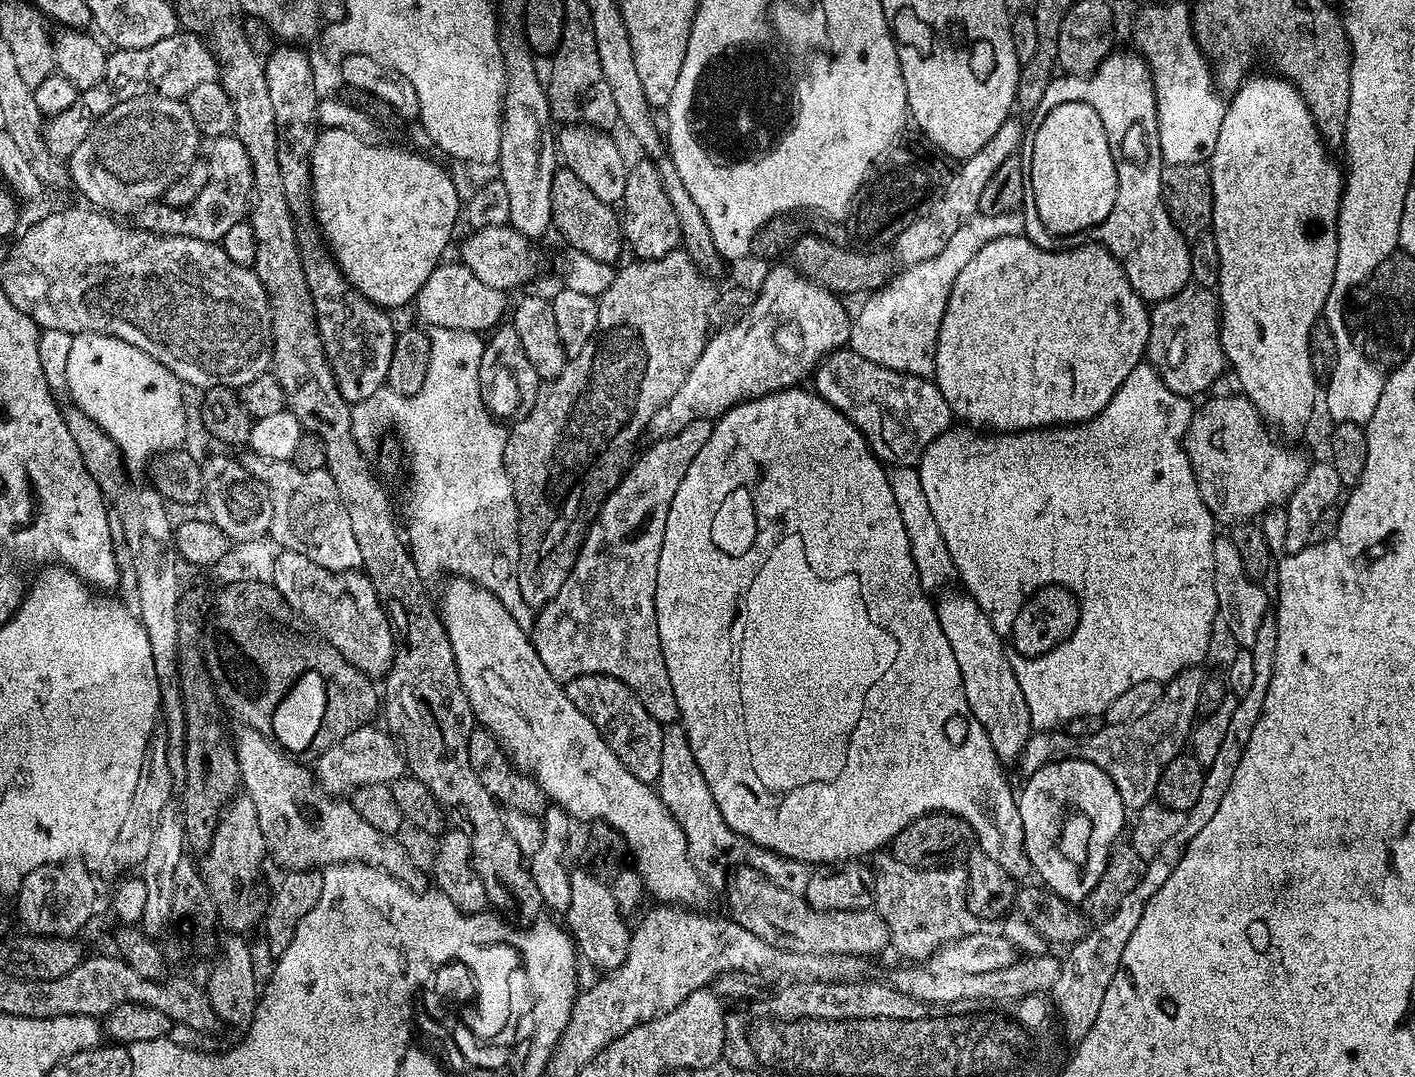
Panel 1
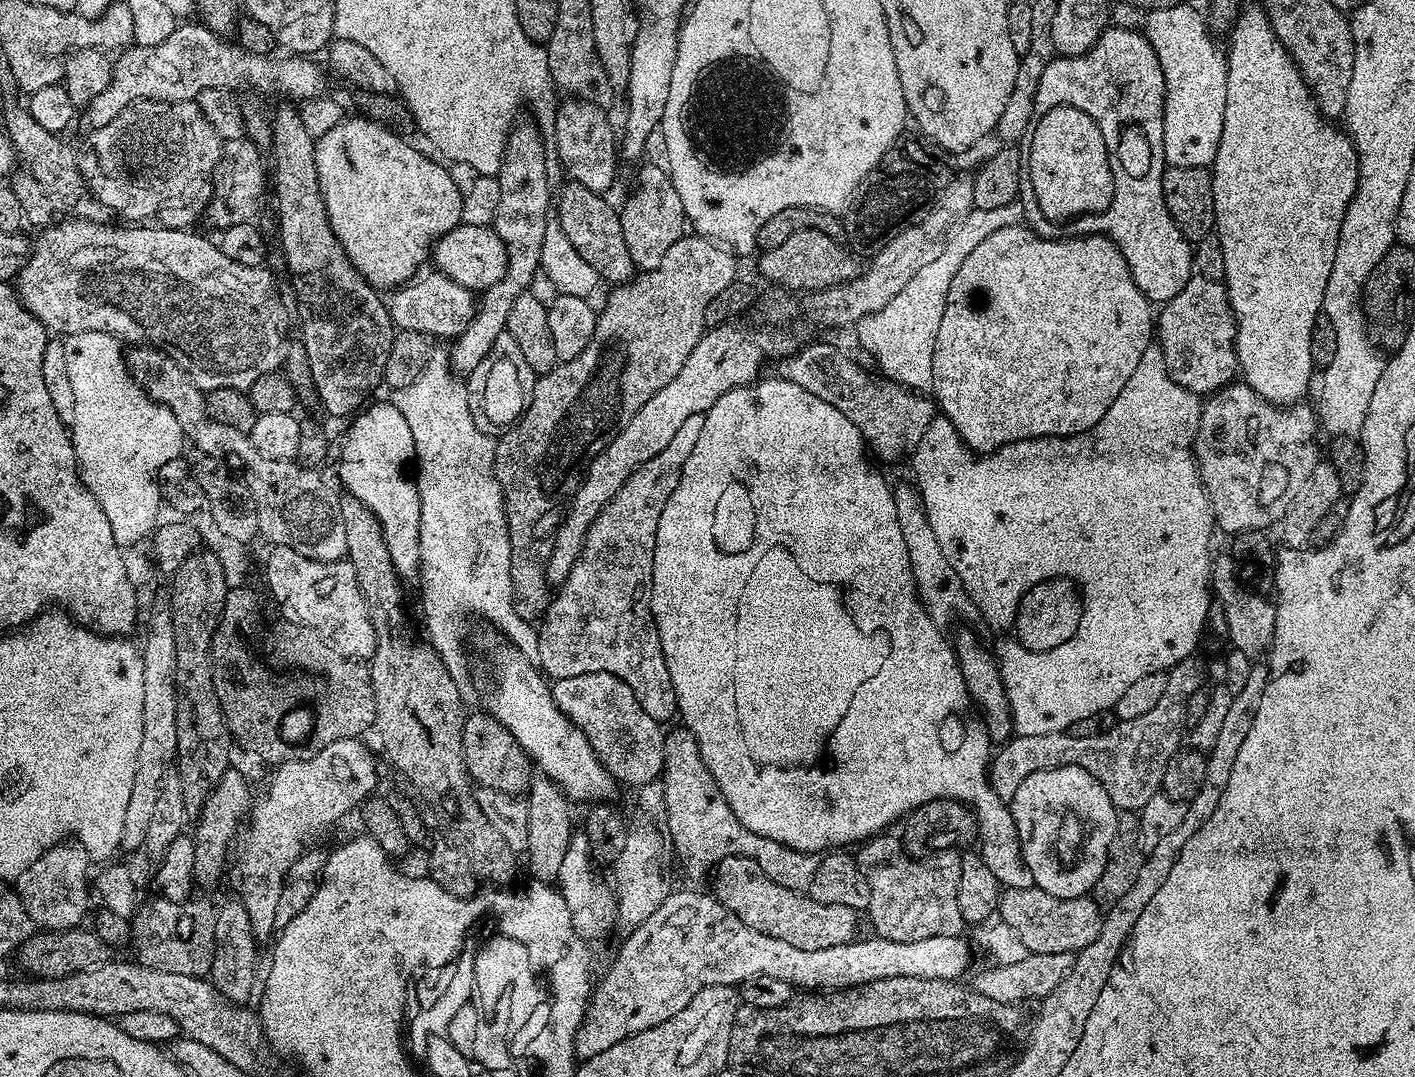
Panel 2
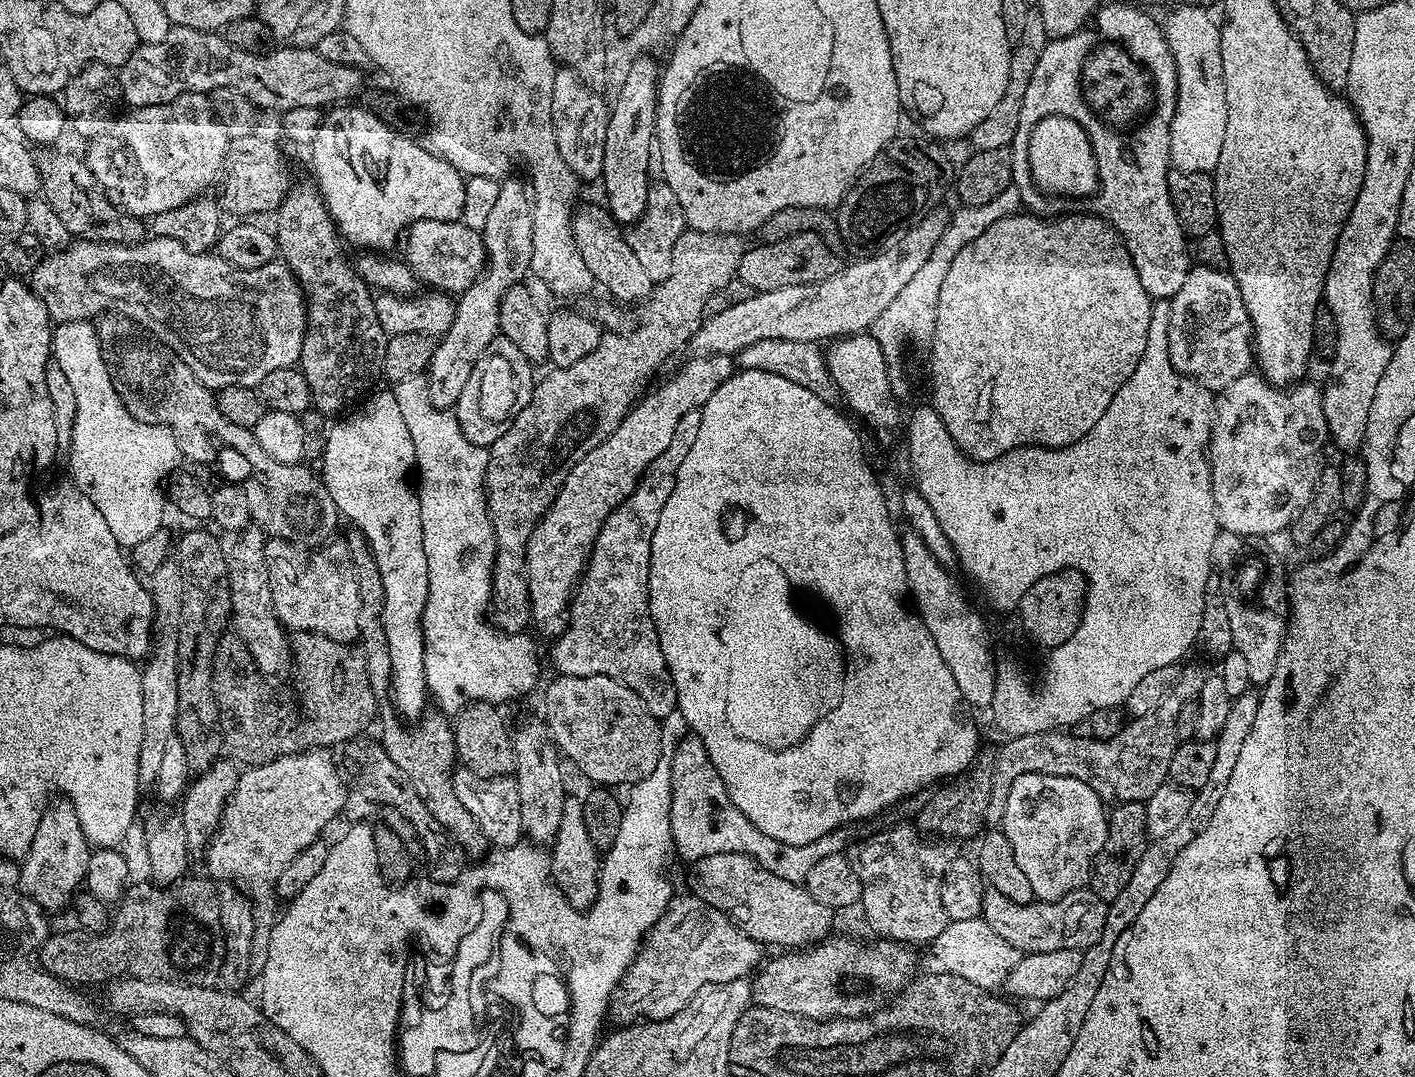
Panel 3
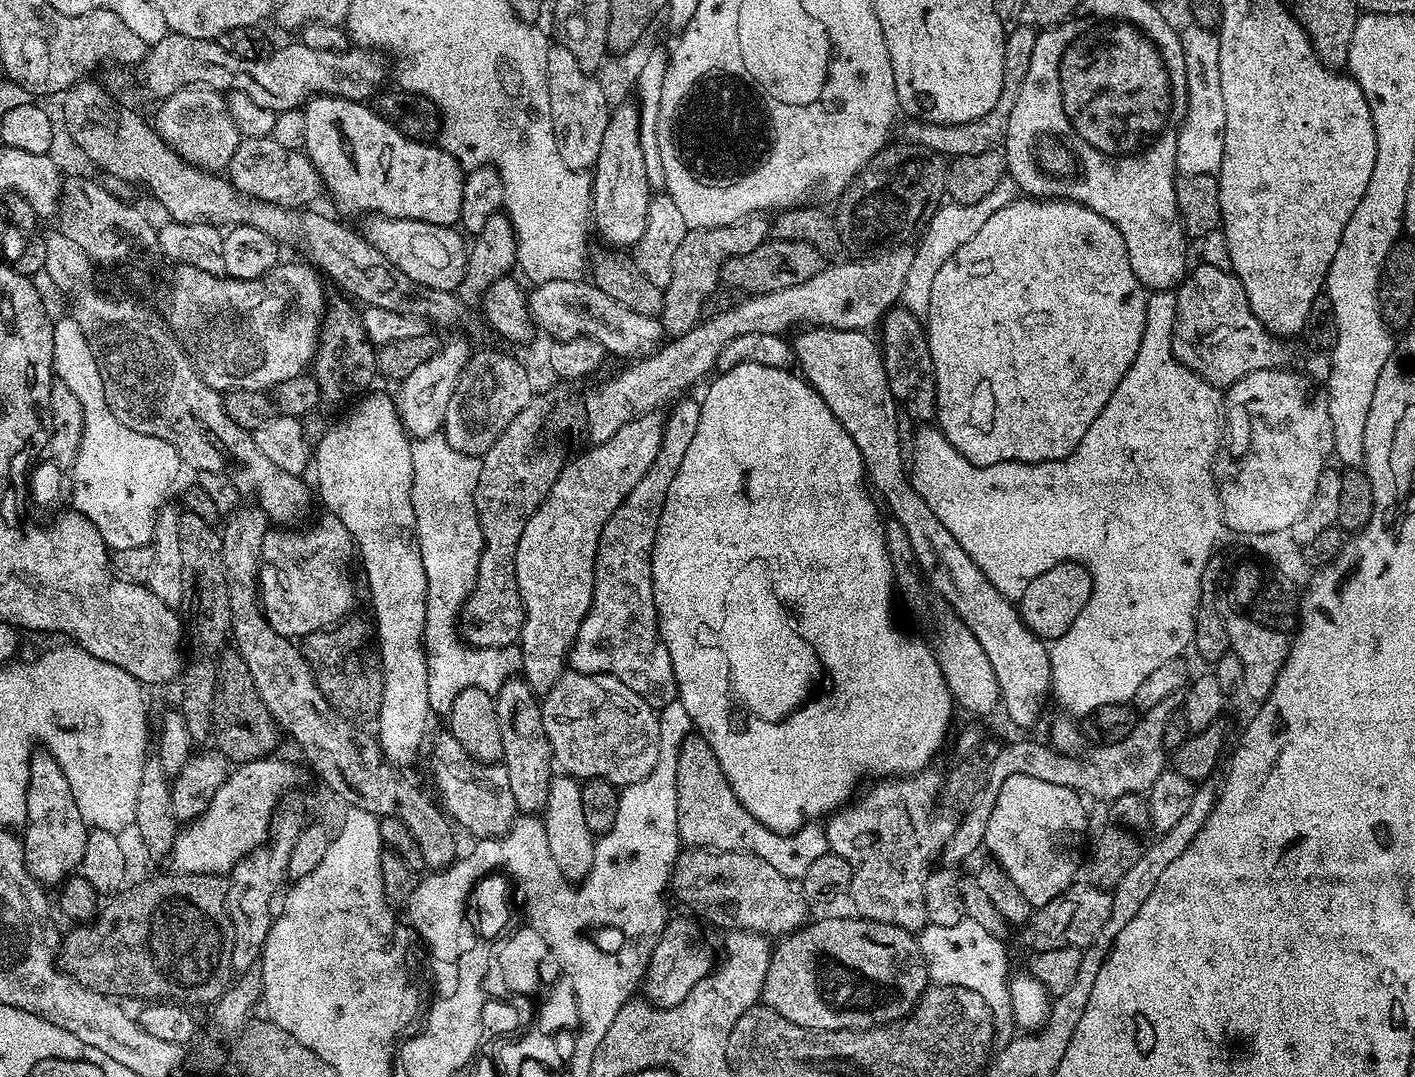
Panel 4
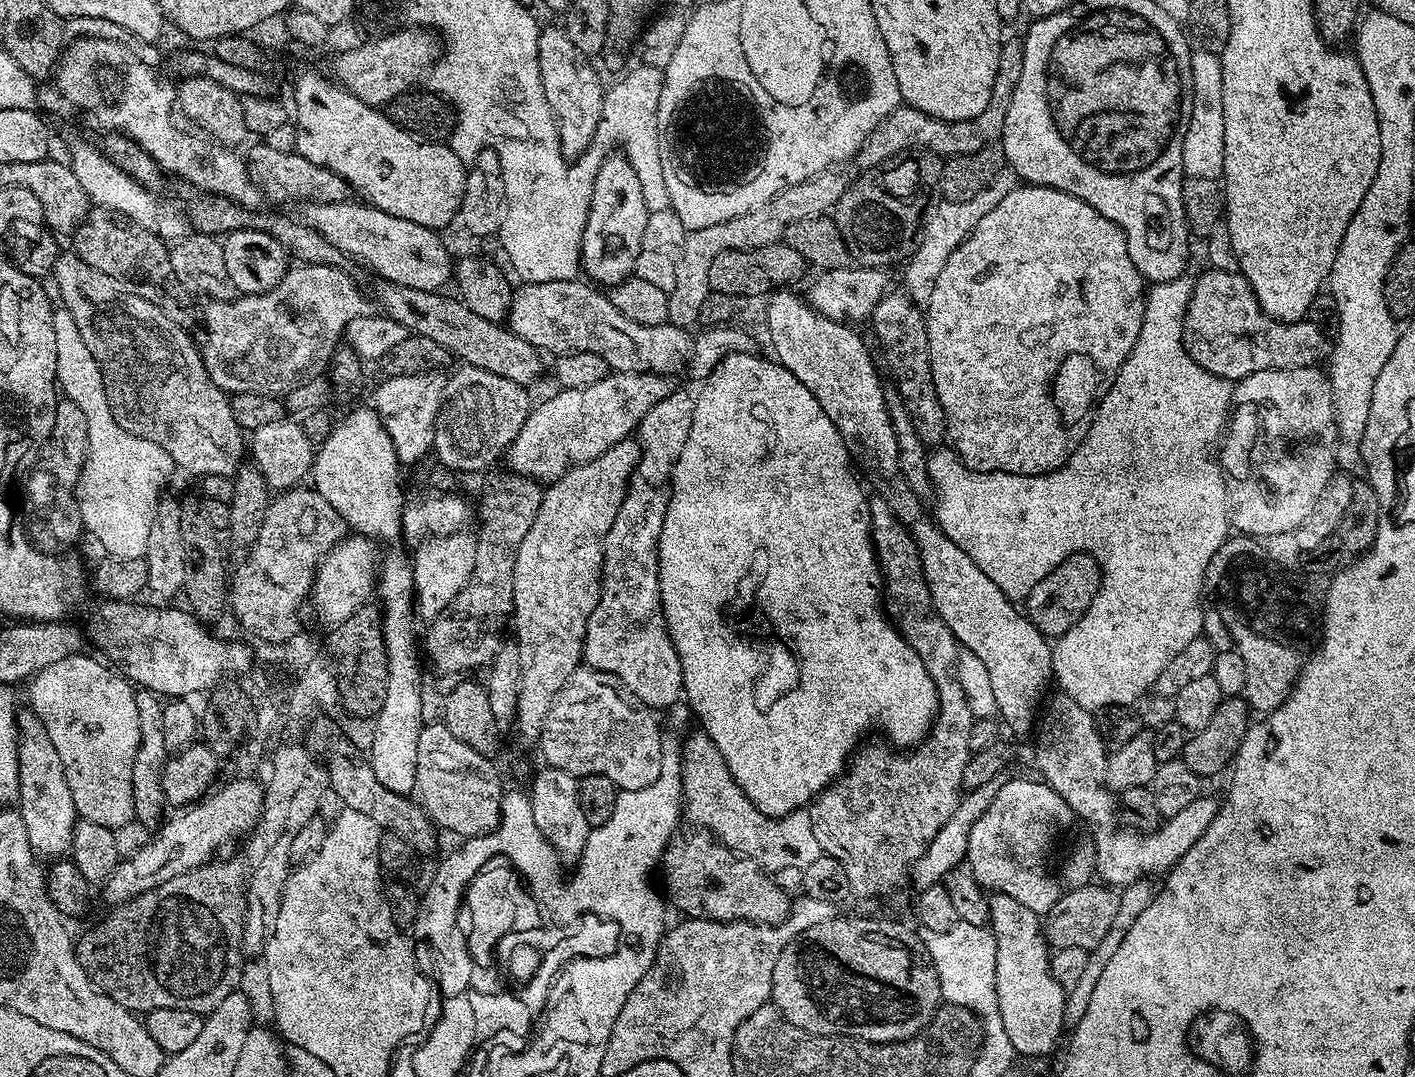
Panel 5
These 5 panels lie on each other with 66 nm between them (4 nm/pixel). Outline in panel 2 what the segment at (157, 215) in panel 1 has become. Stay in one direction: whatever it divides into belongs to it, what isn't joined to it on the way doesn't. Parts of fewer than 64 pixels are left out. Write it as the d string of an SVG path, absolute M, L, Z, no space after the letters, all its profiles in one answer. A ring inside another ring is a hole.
M241 138L227 141L223 145L220 161L216 163L214 179L216 179L216 201L213 204L211 201L207 205L206 216L209 216L217 224L217 229L223 230L230 226L246 224L257 219L255 216L259 214L260 203L264 200L264 183L269 183L270 180L270 168L266 163L265 153L253 140Z

